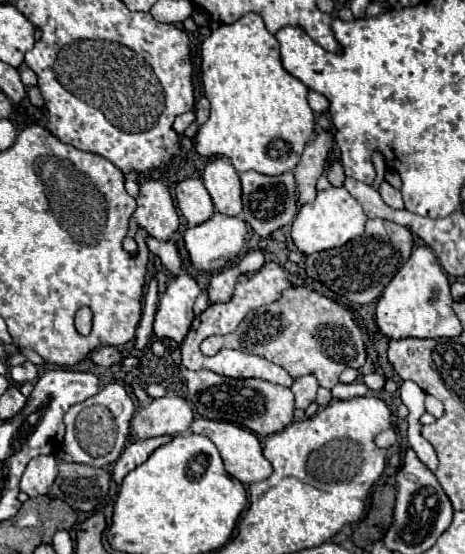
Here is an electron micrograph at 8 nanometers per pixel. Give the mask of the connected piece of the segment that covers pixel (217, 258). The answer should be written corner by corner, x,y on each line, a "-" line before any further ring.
213,213
213,217
207,219
205,223
189,227
183,235
183,241
185,241
185,249
189,253
191,265
197,271
209,271
211,273
211,271
219,271
231,257
235,257
243,249
245,235
247,235
247,229
245,229
243,219

